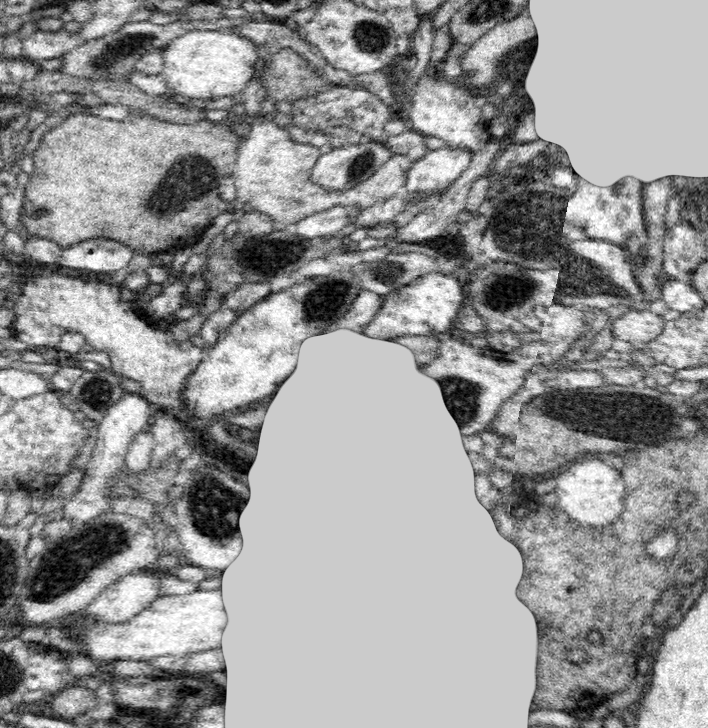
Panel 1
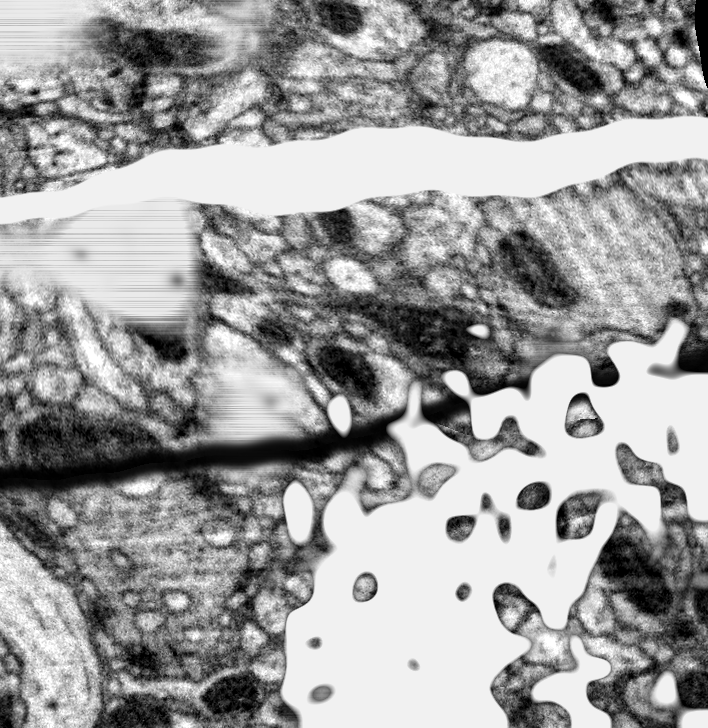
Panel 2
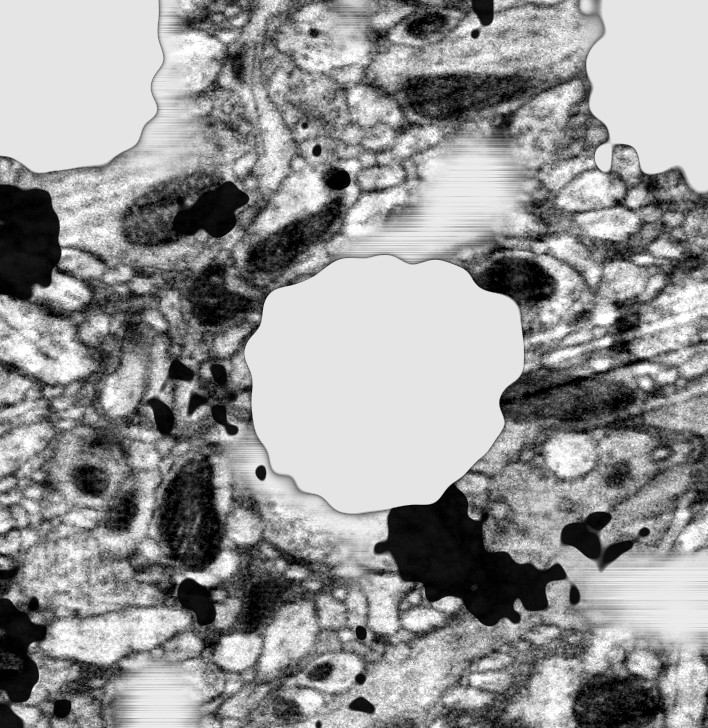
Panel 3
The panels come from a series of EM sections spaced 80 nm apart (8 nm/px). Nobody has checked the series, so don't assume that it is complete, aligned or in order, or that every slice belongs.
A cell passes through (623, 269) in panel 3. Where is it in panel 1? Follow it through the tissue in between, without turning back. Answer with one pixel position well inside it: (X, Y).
(636, 326)

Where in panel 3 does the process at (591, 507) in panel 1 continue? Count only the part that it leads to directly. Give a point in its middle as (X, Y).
(569, 454)

